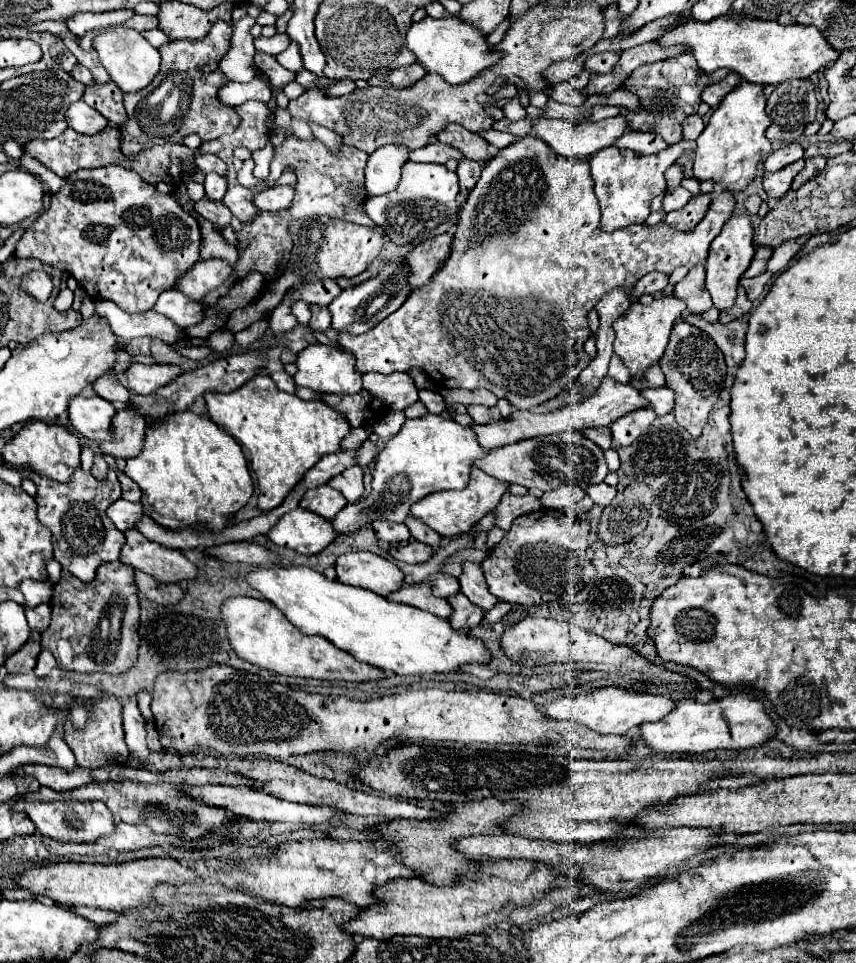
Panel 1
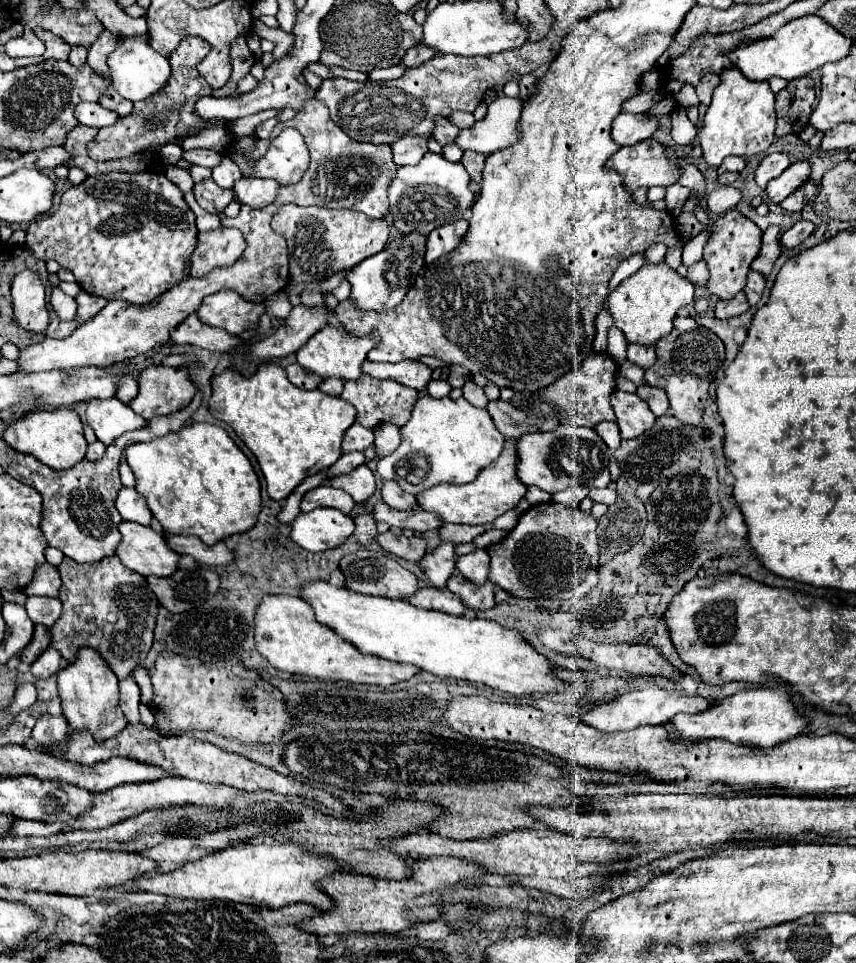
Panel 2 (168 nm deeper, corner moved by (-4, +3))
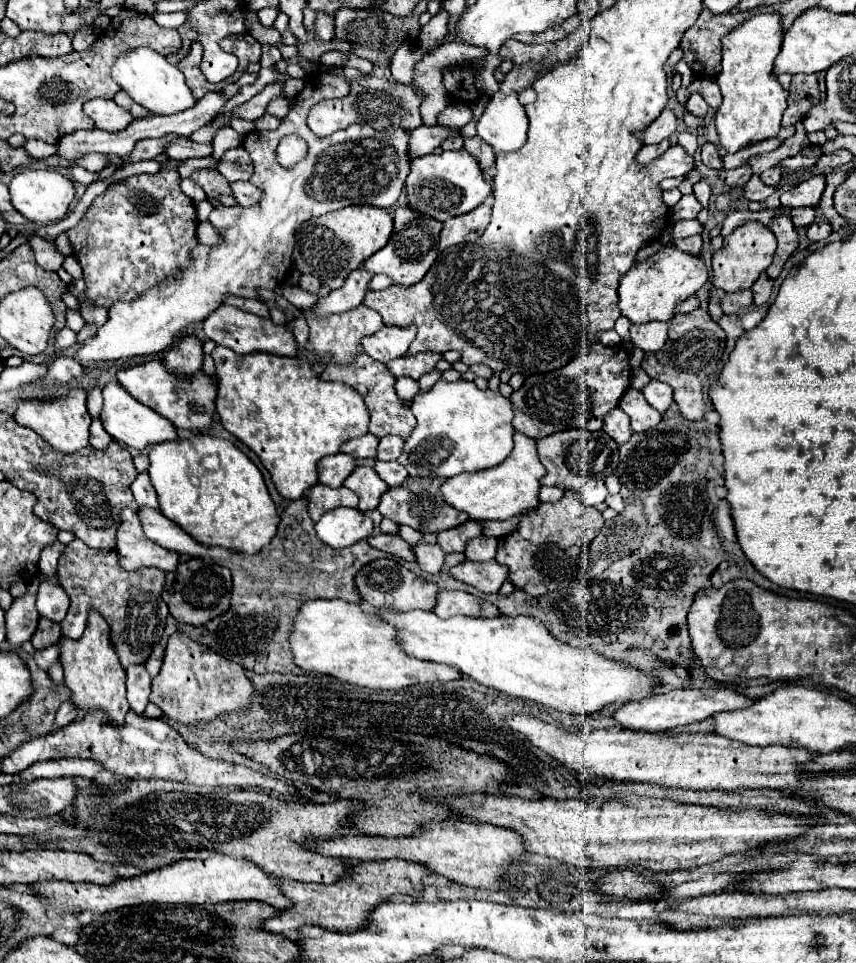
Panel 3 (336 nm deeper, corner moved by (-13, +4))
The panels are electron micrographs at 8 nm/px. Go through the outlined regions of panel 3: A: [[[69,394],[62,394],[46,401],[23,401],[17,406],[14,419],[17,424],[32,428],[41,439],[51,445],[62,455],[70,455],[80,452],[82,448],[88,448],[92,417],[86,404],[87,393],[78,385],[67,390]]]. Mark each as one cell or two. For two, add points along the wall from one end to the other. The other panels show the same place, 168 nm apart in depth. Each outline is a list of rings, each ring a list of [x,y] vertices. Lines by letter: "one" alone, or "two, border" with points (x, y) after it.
A: one

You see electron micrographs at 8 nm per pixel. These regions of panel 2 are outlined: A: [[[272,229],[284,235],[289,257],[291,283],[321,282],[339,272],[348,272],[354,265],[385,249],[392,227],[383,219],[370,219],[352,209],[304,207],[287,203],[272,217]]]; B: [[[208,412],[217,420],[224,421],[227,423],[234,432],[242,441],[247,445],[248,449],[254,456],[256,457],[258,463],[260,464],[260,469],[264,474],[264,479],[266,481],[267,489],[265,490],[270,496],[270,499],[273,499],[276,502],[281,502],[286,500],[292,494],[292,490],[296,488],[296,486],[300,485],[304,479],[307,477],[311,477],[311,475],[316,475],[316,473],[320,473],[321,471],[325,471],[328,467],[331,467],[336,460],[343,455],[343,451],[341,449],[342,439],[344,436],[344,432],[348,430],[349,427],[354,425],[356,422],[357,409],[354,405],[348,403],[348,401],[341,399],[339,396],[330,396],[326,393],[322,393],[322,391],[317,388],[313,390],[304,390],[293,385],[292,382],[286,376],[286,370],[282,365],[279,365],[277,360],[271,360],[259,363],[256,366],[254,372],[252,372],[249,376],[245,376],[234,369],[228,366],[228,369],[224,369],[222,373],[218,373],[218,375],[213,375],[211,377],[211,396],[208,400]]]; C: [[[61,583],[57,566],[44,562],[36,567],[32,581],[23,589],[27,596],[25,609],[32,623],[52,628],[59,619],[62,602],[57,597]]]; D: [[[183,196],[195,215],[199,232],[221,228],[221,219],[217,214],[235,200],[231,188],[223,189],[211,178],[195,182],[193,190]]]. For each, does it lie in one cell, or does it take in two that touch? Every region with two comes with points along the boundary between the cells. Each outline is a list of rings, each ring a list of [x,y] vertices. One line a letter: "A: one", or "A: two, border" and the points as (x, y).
A: one
B: one
C: two, border (27, 596), (33, 594), (54, 596), (56, 598)
D: two, border (191, 192), (193, 198), (203, 208), (216, 214)

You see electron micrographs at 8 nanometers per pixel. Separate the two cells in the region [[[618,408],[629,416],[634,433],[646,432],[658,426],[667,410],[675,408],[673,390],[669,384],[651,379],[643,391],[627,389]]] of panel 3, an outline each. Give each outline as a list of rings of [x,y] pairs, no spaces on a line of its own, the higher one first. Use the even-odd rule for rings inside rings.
[[[651,379],[650,384],[645,385],[642,393],[649,405],[653,406],[662,415],[667,410],[675,408],[673,390],[667,383]]]
[[[631,387],[619,400],[618,408],[621,408],[629,416],[631,429],[634,433],[652,430],[662,420],[662,414],[649,405],[642,391],[634,390]]]

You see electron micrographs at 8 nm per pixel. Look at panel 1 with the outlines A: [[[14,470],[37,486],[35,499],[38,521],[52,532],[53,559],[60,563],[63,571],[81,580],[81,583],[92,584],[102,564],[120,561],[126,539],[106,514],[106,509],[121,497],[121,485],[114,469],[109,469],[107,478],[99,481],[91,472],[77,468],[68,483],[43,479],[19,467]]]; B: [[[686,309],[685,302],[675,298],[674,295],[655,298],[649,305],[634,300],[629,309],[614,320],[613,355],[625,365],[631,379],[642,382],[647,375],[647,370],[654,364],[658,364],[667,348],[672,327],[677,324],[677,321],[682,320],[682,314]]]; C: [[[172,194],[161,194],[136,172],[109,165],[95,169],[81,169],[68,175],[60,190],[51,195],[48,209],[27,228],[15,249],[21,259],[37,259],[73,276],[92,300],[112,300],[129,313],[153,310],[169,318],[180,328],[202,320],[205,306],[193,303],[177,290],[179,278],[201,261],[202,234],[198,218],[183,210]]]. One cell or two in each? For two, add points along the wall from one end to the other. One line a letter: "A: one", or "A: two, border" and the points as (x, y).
A: one
B: one
C: two, border (175, 287), (166, 289), (151, 308)

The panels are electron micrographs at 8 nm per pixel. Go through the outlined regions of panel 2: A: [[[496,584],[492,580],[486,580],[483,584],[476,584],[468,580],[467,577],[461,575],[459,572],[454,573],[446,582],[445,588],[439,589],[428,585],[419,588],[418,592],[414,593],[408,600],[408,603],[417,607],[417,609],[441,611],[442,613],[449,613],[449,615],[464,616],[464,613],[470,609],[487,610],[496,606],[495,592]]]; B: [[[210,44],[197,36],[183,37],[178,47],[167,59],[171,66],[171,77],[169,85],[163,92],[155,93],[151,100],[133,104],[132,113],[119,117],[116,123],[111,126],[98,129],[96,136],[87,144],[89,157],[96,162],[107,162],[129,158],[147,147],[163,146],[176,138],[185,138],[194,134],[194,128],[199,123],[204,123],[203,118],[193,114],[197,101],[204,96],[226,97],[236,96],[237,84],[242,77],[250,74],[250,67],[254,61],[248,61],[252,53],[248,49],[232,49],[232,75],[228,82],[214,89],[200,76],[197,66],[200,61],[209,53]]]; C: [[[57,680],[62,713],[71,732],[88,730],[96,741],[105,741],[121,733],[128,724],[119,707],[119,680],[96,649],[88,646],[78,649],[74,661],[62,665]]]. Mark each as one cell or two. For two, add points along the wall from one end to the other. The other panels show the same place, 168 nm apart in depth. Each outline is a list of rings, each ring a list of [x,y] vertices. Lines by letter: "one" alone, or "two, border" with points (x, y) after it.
A: two, border (444, 588), (455, 593), (467, 609)
B: one
C: one

